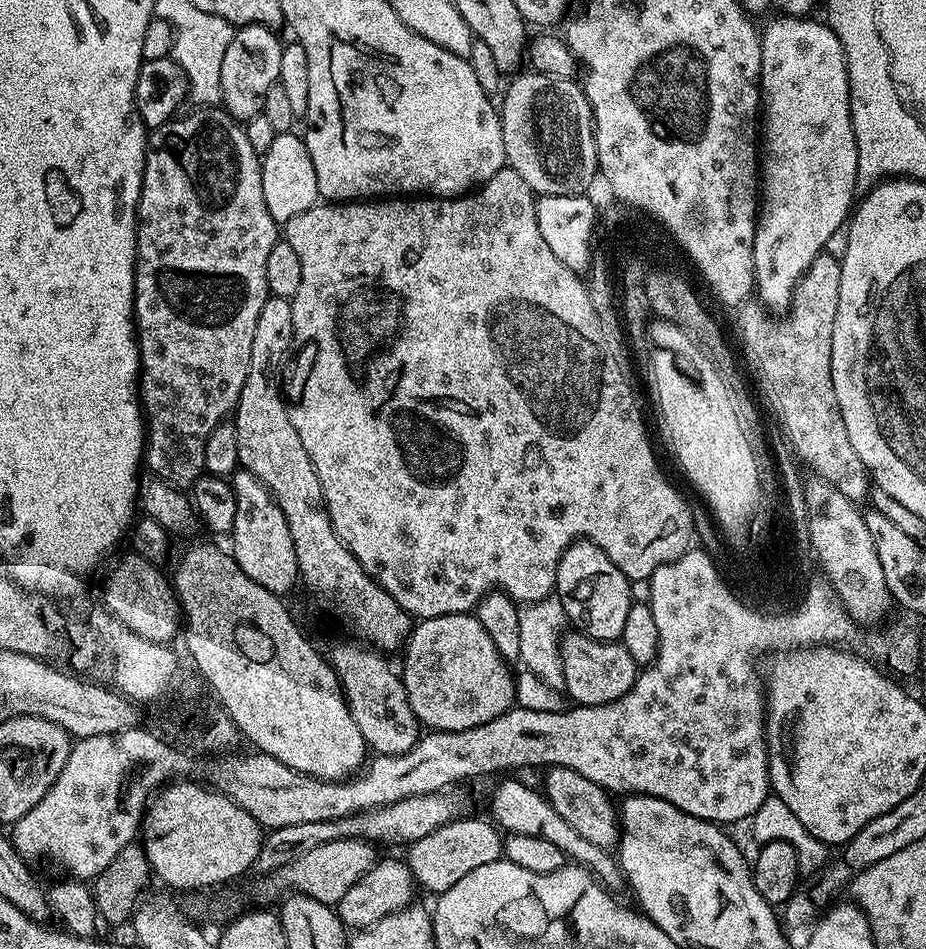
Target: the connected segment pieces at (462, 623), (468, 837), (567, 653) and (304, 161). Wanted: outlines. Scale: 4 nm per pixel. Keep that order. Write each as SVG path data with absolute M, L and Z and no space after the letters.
M459 612L420 620L413 627L403 652L402 679L406 694L410 698L410 708L425 729L438 732L470 730L474 726L482 726L482 722L498 718L513 707L516 698L514 672L508 669L511 668L509 661L504 660L502 654L498 654L498 646L490 642L490 634L482 630L482 622L478 622L475 615Z
M468 819L452 820L446 826L434 830L434 834L426 834L426 838L411 841L409 848L412 849L406 855L406 863L423 891L425 888L431 894L439 894L450 890L450 886L454 886L454 882L459 882L461 878L466 878L470 870L478 870L478 866L486 866L501 859L504 850L501 829L487 819Z
M569 631L561 639L562 674L564 675L565 693L573 696L577 705L609 704L633 686L638 675L638 666L634 658L624 649L623 644L610 640L595 640L582 632Z
M295 131L278 132L274 142L270 142L270 150L262 153L260 162L262 170L262 195L266 198L266 210L270 210L270 218L283 222L294 218L294 214L302 214L306 210L315 208L321 199L318 190L318 174L314 174L314 162L310 162L310 150L306 150L303 135Z

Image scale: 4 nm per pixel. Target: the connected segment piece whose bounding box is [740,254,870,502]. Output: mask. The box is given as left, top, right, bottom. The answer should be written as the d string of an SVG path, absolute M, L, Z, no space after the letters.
M827 254L817 256L800 279L800 285L792 293L792 307L783 317L784 324L775 324L773 317L759 303L748 302L743 305L744 313L740 316L740 340L744 343L744 356L764 391L770 407L776 411L792 448L812 467L817 476L826 478L834 490L840 490L853 502L867 497L870 492L870 477L862 458L846 434L846 422L842 422L842 410L834 394L834 382L830 370L830 346L834 334L834 314L838 314L838 286L842 286L840 261Z

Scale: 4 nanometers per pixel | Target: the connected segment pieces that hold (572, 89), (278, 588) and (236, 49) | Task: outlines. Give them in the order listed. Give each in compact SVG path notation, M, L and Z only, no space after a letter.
M535 70L527 71L513 75L509 84L507 81L502 92L504 101L498 104L507 167L522 174L522 182L526 182L526 186L530 186L537 197L581 195L585 191L584 187L598 176L596 127L592 121L590 102L575 79L559 80Z
M239 467L232 473L230 483L234 502L238 502L234 530L230 533L232 557L238 566L242 566L242 574L246 574L246 578L254 578L254 582L266 586L266 590L278 597L287 597L287 592L298 584L300 571L294 554L294 538L290 538L290 526L286 526L286 514L282 514L268 487L244 468Z
M245 24L232 34L230 46L222 57L222 94L220 99L225 112L237 122L247 122L261 115L266 102L266 90L280 79L278 69L282 66L284 44L273 29L265 24Z

